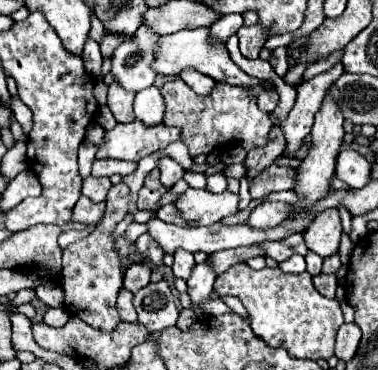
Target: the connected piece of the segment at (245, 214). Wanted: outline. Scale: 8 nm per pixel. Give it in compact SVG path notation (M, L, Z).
M261 199L258 200L252 200L252 202L250 203L250 206L248 206L248 208L245 208L244 210L240 210L238 211L235 215L232 216L228 216L226 218L223 218L220 223L222 224L226 224L228 226L231 225L239 225L239 224L246 224L250 215L250 212L252 211L252 209L260 204L262 202Z

